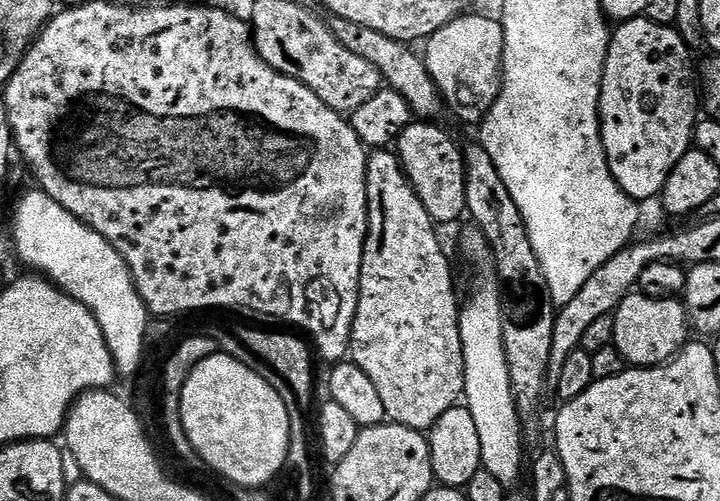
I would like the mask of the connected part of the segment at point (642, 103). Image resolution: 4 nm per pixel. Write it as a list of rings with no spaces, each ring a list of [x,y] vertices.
[[[637,18],[635,20],[625,20],[619,25],[620,28],[611,33],[608,41],[608,57],[606,58],[606,66],[604,67],[604,77],[602,78],[602,86],[600,87],[600,137],[604,143],[606,150],[606,158],[610,170],[614,174],[614,178],[618,182],[618,186],[622,186],[622,190],[631,200],[637,202],[645,202],[651,196],[659,197],[665,186],[668,184],[670,174],[674,170],[674,166],[678,166],[678,162],[693,147],[694,129],[698,119],[698,109],[701,107],[702,101],[698,95],[698,68],[692,64],[693,49],[689,48],[685,40],[676,31],[675,27],[659,24],[656,20],[644,20],[648,18]]]

